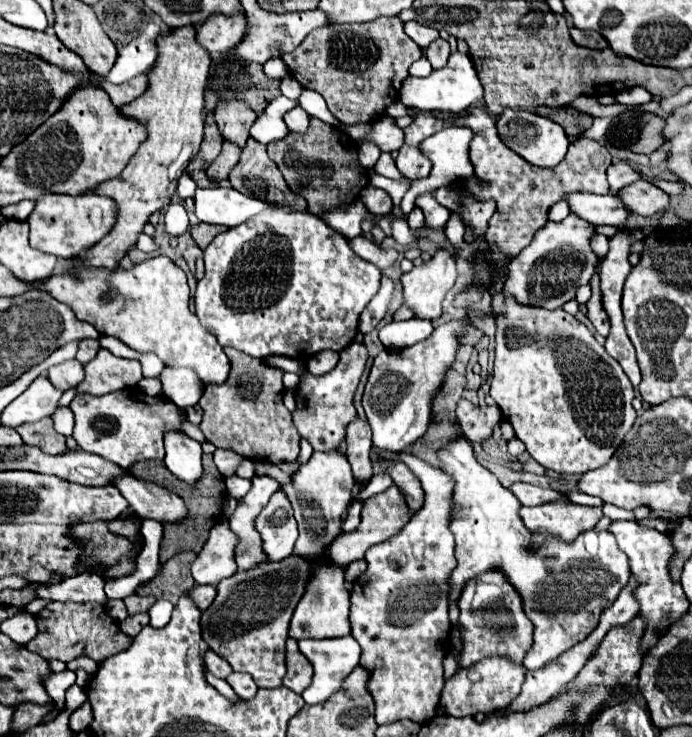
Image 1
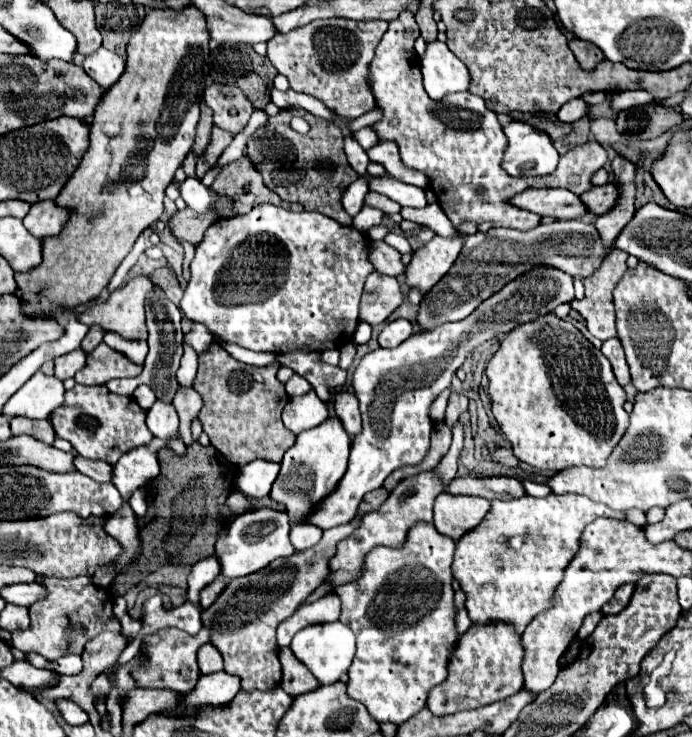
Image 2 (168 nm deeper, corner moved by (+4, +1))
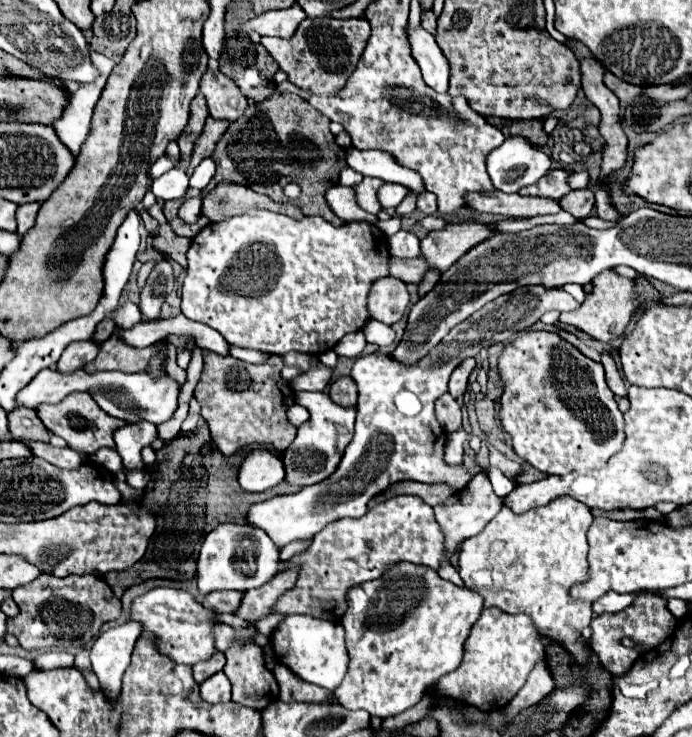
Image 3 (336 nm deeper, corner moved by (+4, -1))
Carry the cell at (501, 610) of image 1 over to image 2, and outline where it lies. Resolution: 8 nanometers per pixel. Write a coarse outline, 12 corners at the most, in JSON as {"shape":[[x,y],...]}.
{"shape":[[576,494],[494,500],[456,542],[470,620],[522,634],[584,528]]}

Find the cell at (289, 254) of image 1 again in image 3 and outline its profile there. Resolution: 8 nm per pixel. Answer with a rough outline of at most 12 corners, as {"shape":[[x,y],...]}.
{"shape":[[250,208],[188,250],[182,314],[322,354],[368,320],[388,238]]}

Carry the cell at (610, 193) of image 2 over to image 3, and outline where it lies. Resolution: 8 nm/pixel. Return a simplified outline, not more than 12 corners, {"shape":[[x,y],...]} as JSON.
{"shape":[[572,190],[560,198],[562,208],[576,218],[588,218],[594,192]]}

